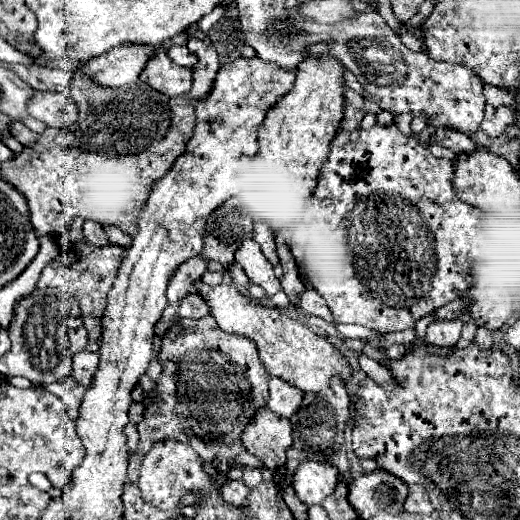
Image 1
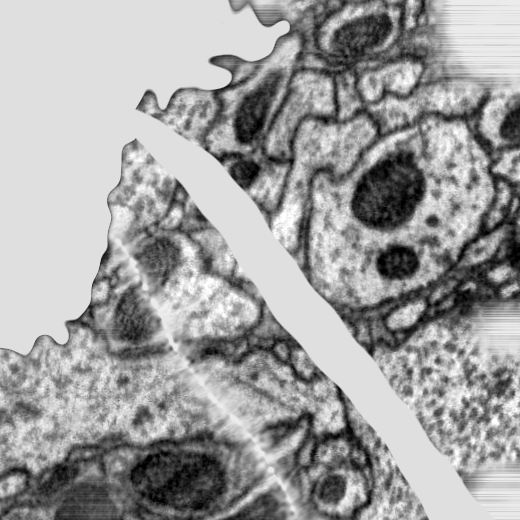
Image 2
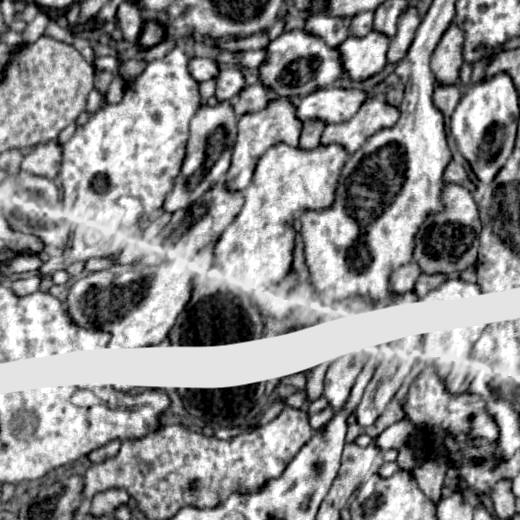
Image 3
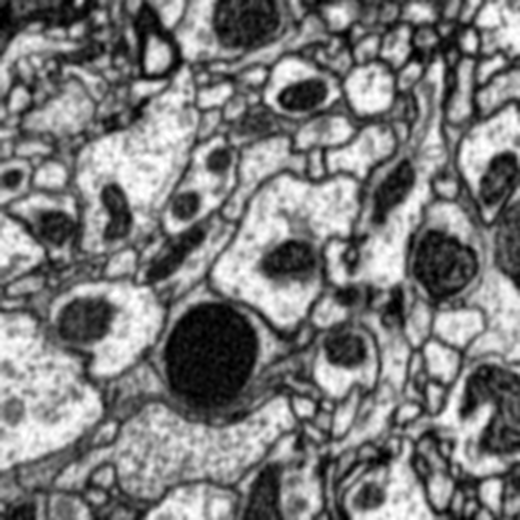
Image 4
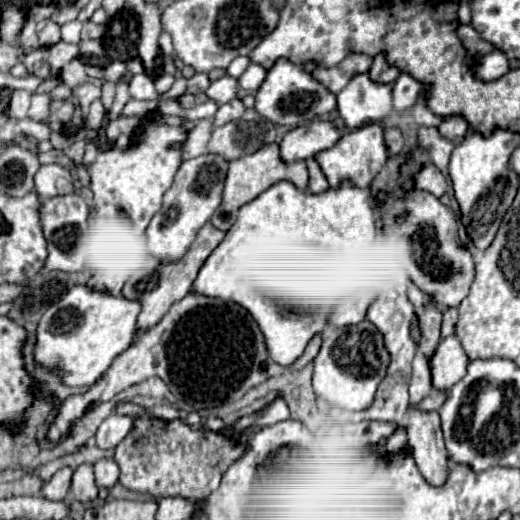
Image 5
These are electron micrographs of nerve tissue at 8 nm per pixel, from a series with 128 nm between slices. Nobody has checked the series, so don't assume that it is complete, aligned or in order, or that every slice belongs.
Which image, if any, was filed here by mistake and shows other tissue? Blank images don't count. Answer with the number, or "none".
1

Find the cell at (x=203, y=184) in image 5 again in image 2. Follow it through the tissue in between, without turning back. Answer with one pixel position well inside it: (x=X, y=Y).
(x=244, y=122)

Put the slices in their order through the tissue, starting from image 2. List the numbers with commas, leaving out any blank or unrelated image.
2, 3, 4, 5

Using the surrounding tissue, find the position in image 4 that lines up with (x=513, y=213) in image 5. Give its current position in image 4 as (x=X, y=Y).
(x=513, y=213)

